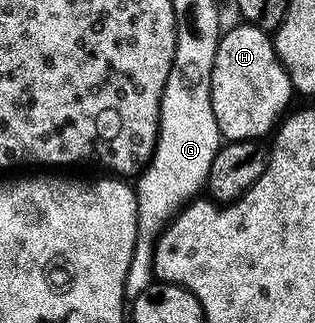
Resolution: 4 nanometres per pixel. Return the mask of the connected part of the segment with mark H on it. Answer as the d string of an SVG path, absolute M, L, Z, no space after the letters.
M240 22L237 28L230 27L220 37L217 60L214 62L212 80L212 106L218 128L227 143L261 141L277 129L283 116L289 111L288 106L296 91L290 82L288 71L276 53L273 37L247 22Z

